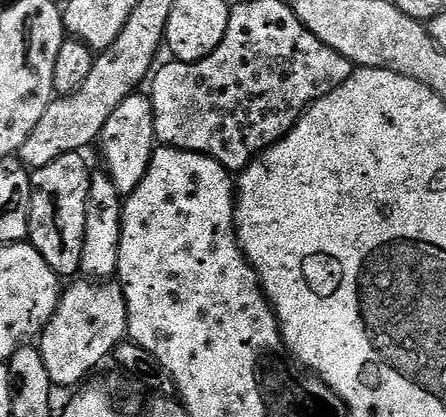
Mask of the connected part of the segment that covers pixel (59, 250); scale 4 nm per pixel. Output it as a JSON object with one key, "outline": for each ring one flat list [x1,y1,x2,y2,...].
{"outline":[[78,151,57,157,44,167,31,171,31,212,29,213,29,242,45,257,45,265,60,277,78,276,81,248,85,246,85,205,89,201,92,168,87,168]]}

